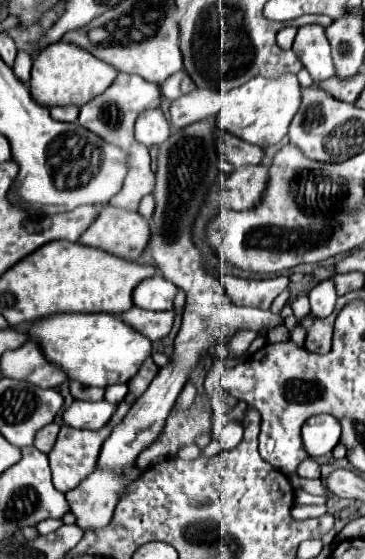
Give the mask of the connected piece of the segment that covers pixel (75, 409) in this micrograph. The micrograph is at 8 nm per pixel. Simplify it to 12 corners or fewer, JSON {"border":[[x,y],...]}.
{"border":[[73,401],[63,421],[75,429],[101,429],[117,405]]}

